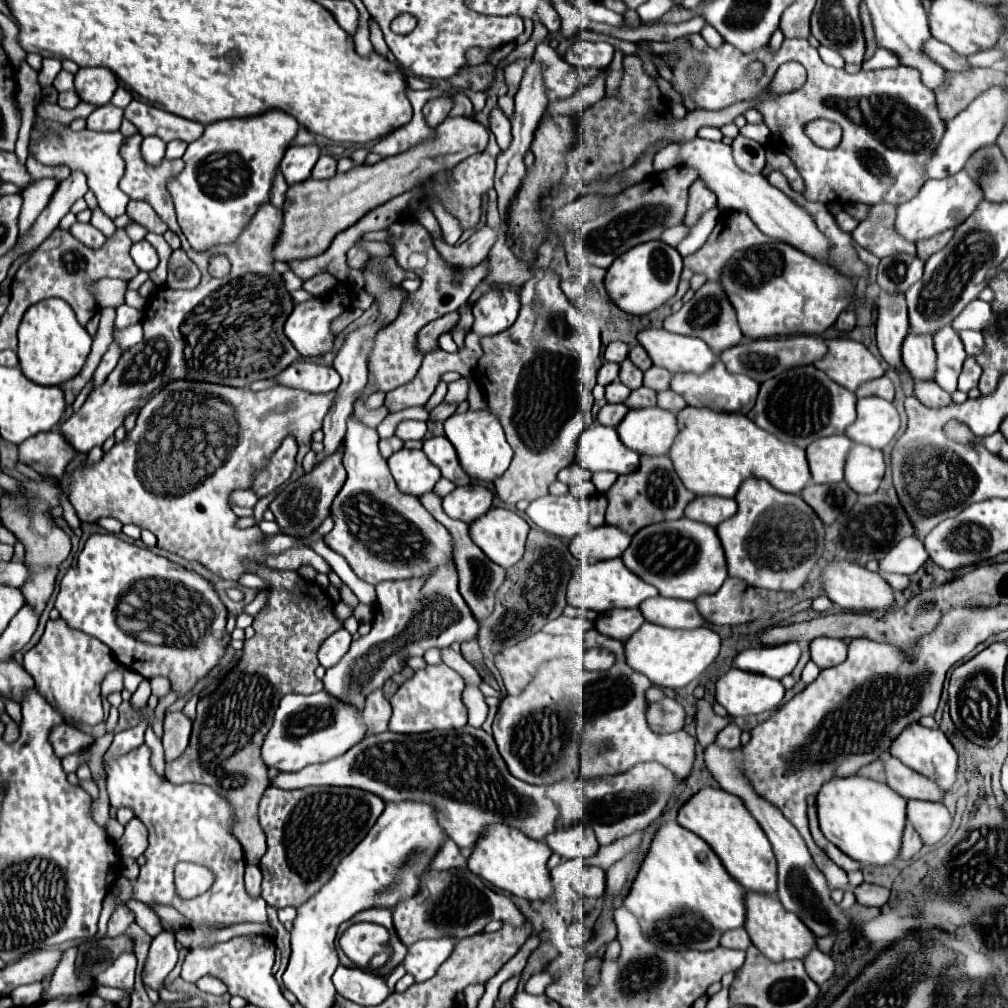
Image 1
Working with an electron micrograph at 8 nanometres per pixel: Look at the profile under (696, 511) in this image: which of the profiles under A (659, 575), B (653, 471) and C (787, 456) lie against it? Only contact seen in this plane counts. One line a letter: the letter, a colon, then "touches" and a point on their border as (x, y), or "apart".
A: touches (699, 521)
B: touches (687, 505)
C: touches (715, 495)

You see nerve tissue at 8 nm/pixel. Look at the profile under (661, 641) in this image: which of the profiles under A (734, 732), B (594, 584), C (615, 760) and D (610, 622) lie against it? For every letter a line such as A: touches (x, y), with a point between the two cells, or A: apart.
A: apart
B: apart
C: touches (632, 668)
D: touches (634, 632)

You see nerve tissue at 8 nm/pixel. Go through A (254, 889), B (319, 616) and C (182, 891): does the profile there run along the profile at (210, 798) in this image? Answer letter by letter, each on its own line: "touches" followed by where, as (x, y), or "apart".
A: touches (244, 885)
B: touches (225, 800)
C: touches (198, 865)

